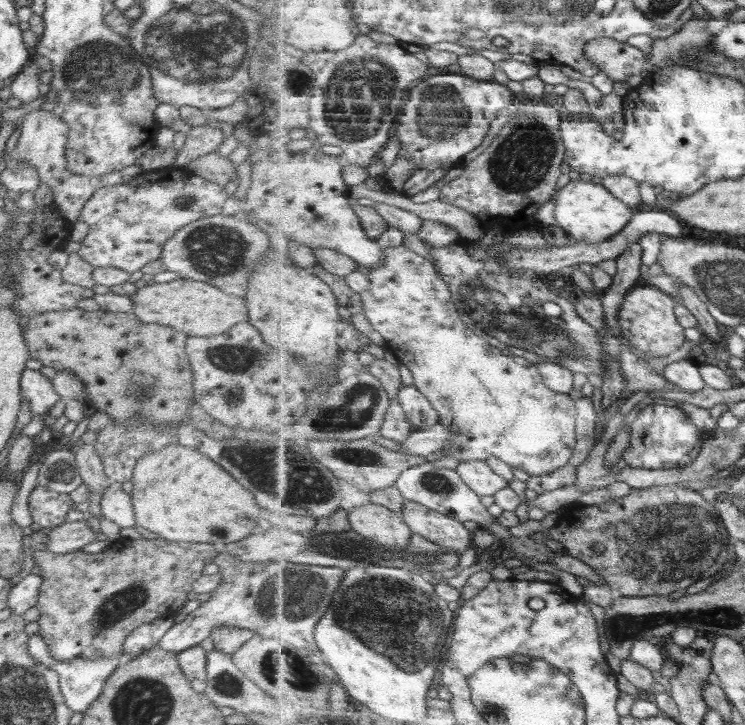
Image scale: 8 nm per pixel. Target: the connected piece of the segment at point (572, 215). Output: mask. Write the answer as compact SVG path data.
M581 179L570 181L556 197L555 216L557 224L562 225L574 241L601 243L620 234L632 223L637 213L621 198L616 197L603 183L583 182Z

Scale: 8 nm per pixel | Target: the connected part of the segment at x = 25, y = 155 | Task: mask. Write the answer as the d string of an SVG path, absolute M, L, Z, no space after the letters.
M39 109L30 112L23 119L23 122L20 126L22 132L20 132L17 147L13 154L18 162L28 160L32 164L32 168L38 174L39 181L50 187L50 190L54 193L55 204L62 212L63 218L70 224L78 221L80 211L98 190L116 184L123 184L125 181L131 180L134 176L146 171L144 167L136 164L123 168L120 172L112 172L112 174L104 174L104 176L92 177L72 174L72 172L68 172L68 162L66 160L67 127L51 112L44 112Z

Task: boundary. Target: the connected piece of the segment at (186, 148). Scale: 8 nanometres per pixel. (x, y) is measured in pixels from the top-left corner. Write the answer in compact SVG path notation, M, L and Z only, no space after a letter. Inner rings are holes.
M200 126L192 128L186 134L184 146L177 152L173 167L187 170L190 160L215 152L223 140L224 134L216 127Z

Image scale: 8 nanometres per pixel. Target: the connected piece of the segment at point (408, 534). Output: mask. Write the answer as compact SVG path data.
M362 504L362 506L354 508L350 512L350 522L353 525L353 530L362 534L368 540L377 543L381 547L392 549L405 549L408 551L408 546L414 538L412 528L406 523L405 516L402 512L390 510L382 504Z

